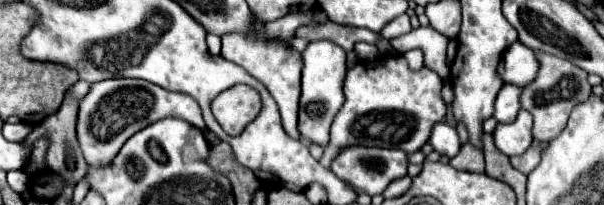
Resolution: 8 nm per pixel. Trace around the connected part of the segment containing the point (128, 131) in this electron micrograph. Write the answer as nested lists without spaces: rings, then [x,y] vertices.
[[[107,79],[93,83],[89,93],[81,99],[77,111],[77,141],[85,161],[95,167],[109,165],[131,135],[165,117],[177,117],[205,129],[201,109],[193,97],[165,91],[143,79]]]

